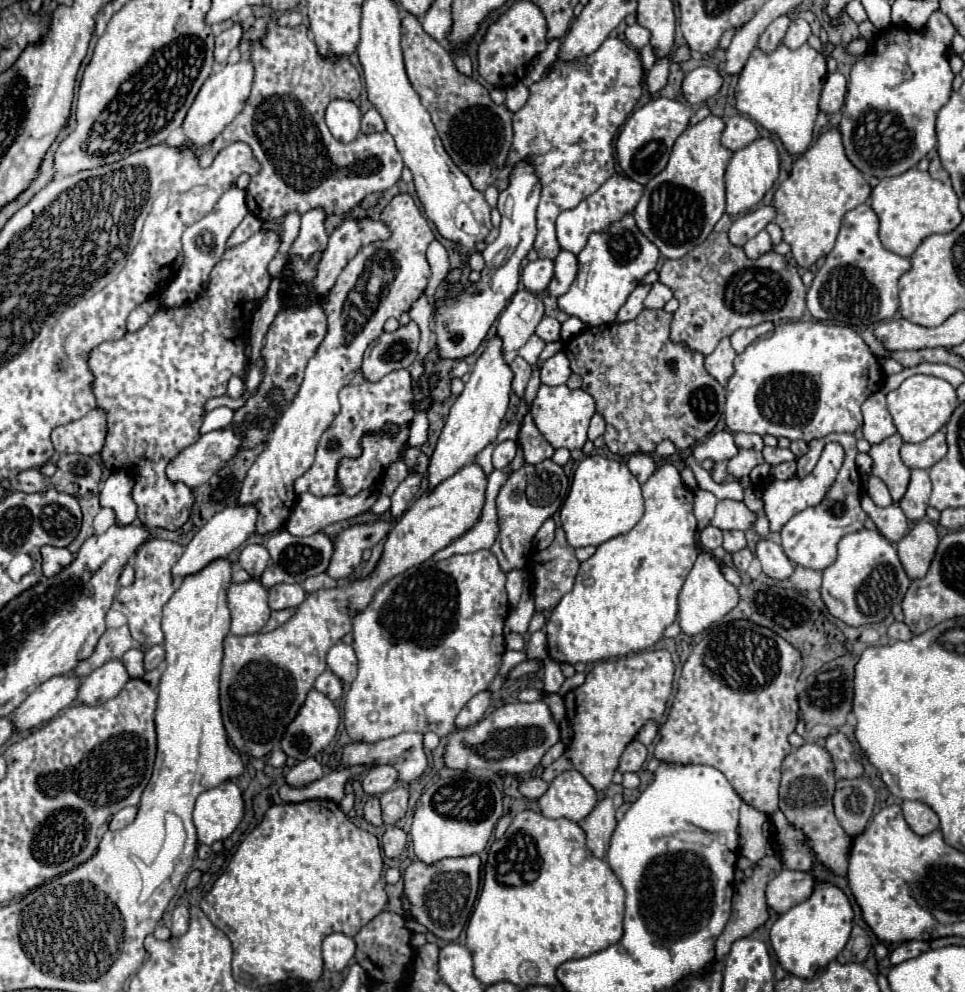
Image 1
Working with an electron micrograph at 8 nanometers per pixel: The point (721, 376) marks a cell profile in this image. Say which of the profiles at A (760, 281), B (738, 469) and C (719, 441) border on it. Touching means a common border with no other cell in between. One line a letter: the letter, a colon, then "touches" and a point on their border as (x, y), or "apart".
A: touches (716, 345)
B: apart
C: apart

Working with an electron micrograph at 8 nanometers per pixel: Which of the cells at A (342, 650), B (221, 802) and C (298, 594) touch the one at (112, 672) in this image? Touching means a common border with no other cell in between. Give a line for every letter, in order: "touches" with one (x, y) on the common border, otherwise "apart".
A: apart
B: apart
C: apart

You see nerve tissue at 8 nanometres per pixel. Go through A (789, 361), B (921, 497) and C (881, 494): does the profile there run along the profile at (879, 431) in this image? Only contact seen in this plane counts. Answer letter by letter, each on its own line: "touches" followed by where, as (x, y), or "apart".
A: touches (862, 404)
B: apart
C: apart

